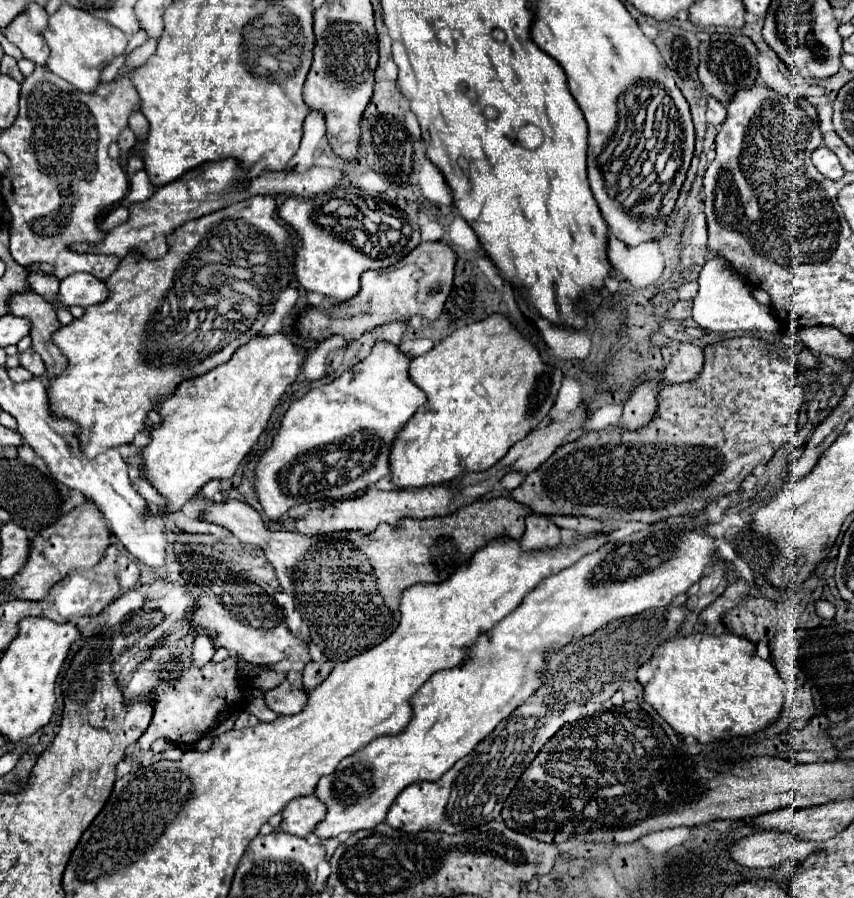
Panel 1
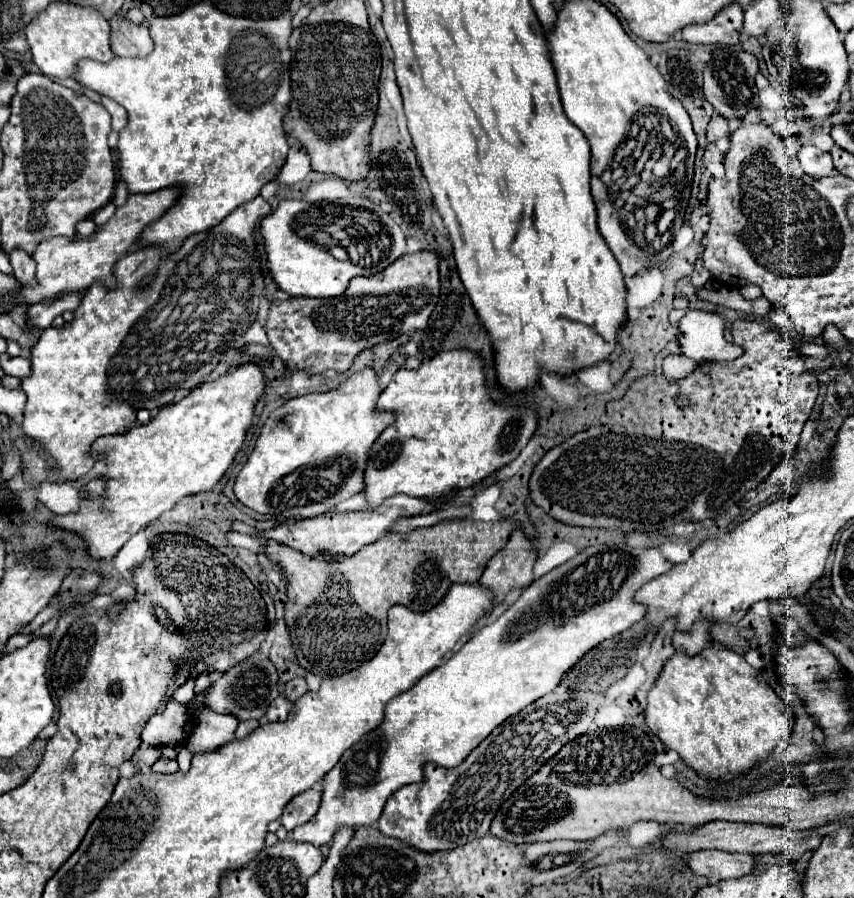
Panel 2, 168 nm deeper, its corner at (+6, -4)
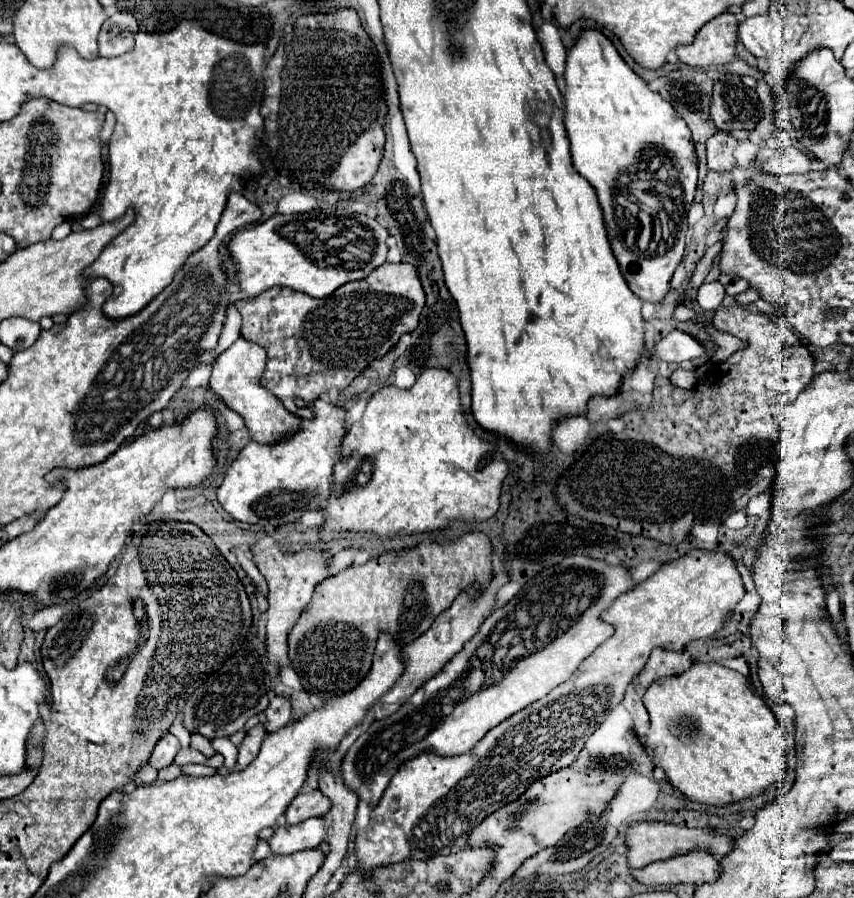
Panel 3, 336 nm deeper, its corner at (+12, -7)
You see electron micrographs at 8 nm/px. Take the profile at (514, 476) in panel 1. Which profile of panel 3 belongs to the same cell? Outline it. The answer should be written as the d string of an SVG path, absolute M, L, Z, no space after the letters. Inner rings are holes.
M342 549L340 553L336 553L328 563L328 575L336 575L336 573L344 571L352 563L356 553L358 553L358 549Z

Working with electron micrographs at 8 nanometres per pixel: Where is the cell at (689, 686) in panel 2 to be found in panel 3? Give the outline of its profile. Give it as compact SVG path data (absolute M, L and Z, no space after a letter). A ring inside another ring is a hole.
M692 663L692 667L688 671L684 671L682 675L664 677L664 679L658 679L656 683L652 683L652 687L648 687L648 691L644 693L642 699L644 699L644 707L650 713L650 729L646 735L646 745L650 745L654 751L654 765L662 767L668 781L680 793L684 793L690 801L704 803L704 805L730 805L730 803L736 803L742 799L756 797L756 795L764 793L772 783L784 779L784 773L786 773L786 733L784 733L782 725L778 723L774 711L752 691L748 677L740 675L738 671L726 669L720 663Z

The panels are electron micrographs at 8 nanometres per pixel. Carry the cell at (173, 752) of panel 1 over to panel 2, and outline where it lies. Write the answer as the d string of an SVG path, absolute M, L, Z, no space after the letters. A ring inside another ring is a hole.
M160 758L160 760L158 760L151 769L154 770L154 772L170 774L170 772L176 772L176 770L179 770L179 767L176 760L170 760L170 758Z

